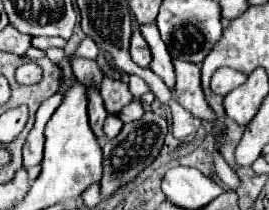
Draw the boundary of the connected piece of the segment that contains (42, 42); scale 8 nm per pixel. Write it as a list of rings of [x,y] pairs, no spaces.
[[[32,37],[32,47],[48,49],[48,47],[64,47],[66,41],[60,37]]]

